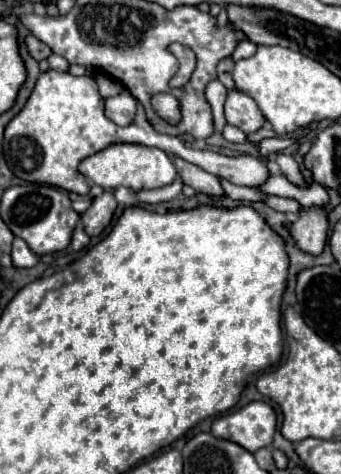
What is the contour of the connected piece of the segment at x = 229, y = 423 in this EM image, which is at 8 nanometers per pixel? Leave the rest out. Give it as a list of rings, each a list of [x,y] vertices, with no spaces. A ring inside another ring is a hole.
[[[250,402],[236,412],[218,416],[212,422],[212,434],[256,452],[272,444],[276,430],[276,412],[266,402]]]

